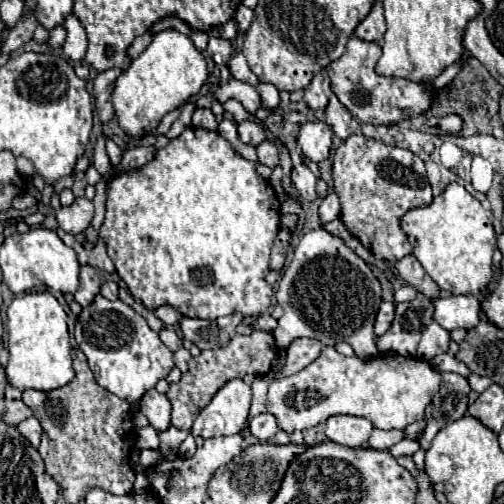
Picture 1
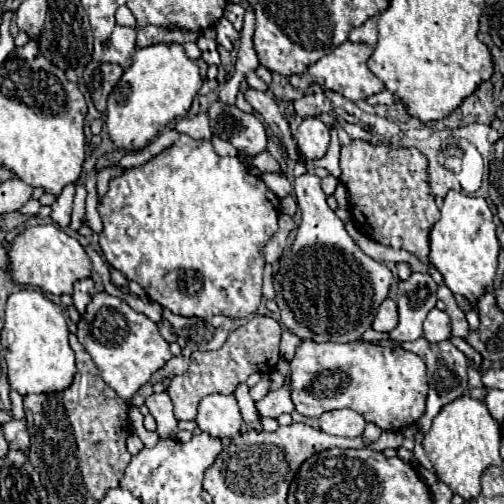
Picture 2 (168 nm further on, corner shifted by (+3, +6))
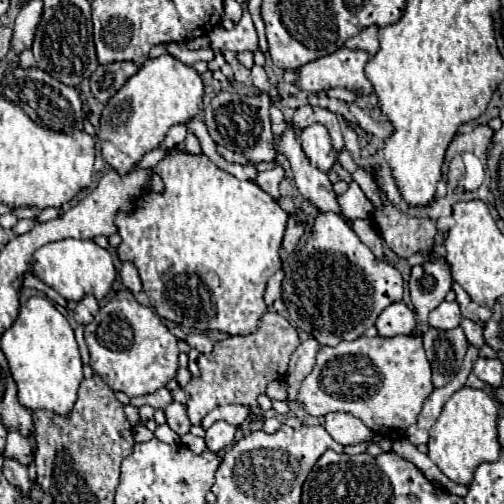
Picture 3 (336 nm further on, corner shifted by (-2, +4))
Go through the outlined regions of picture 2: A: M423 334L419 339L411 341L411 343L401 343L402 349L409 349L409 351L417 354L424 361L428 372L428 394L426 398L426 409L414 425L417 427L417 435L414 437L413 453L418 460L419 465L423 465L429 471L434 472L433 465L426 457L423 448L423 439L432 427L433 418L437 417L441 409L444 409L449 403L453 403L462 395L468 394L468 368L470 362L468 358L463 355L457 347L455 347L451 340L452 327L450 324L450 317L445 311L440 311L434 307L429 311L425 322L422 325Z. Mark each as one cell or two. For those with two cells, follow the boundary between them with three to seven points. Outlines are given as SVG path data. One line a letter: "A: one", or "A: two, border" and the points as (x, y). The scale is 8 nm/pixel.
A: two, border (421, 336), (430, 342), (448, 339)

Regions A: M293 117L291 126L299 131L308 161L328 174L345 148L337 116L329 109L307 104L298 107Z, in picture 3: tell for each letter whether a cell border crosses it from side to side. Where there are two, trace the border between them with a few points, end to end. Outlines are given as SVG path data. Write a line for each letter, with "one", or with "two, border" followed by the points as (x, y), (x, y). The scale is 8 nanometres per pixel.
A: two, border (299, 131), (315, 122), (320, 123), (328, 131), (331, 147), (336, 156)

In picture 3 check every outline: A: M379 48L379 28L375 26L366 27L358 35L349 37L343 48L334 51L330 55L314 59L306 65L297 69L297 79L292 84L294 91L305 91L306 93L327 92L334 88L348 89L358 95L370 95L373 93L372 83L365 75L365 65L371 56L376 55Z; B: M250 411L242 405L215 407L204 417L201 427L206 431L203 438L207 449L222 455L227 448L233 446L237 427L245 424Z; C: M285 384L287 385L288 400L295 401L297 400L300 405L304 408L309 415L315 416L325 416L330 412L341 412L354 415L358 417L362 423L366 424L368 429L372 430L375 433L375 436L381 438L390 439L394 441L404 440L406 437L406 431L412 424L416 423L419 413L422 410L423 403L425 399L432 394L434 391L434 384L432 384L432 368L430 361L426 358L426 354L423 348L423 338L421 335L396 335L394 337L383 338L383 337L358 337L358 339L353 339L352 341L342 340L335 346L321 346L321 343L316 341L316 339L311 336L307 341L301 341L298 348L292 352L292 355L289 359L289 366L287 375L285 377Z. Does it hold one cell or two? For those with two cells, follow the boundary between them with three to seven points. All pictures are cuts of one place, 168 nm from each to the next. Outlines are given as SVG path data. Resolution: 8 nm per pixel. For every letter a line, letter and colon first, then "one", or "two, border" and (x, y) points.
A: two, border (343, 48), (364, 50), (370, 56)
B: two, border (236, 427), (230, 422), (220, 419), (205, 429)
C: two, border (321, 346), (316, 353), (314, 366), (299, 385), (297, 400)

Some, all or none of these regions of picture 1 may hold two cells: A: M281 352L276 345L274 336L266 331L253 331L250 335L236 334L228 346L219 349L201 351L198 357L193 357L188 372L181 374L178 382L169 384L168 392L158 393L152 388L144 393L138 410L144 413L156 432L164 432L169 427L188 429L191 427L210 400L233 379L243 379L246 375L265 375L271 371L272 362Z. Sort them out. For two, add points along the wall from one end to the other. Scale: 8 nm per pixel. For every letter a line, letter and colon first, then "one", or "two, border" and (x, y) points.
A: two, border (165, 394), (171, 406), (171, 425)

